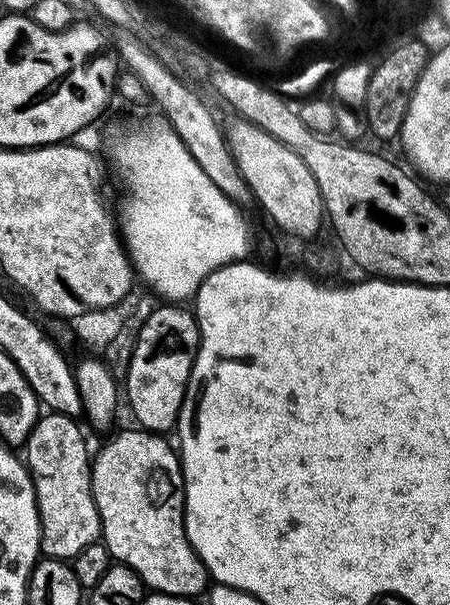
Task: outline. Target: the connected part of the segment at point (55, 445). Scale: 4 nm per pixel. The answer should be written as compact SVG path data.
M46 412L38 418L23 449L26 465L36 487L36 505L40 517L40 549L44 557L57 560L73 560L85 547L98 542L101 535L101 520L95 507L93 489L90 487L92 469L91 451L87 449L85 437L74 418L62 413Z

